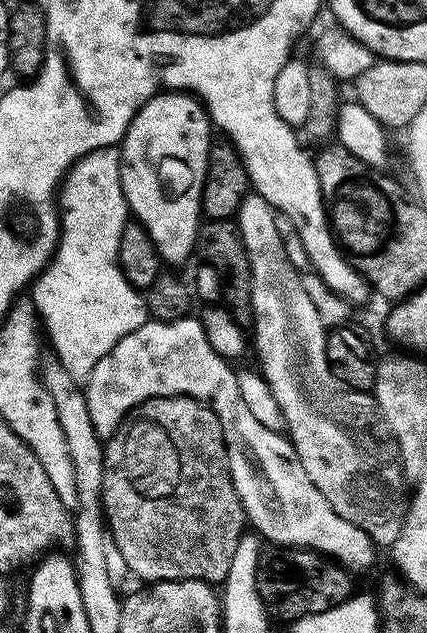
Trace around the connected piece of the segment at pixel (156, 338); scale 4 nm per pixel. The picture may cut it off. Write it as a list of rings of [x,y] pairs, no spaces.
[[[193,316],[185,317],[179,321],[147,320],[136,331],[124,335],[96,367],[87,375],[84,382],[84,392],[87,401],[87,413],[92,421],[92,427],[98,438],[109,439],[114,436],[122,418],[134,408],[153,397],[191,397],[194,401],[201,401],[210,406],[210,410],[220,419],[222,434],[226,440],[226,454],[230,460],[230,474],[238,492],[242,509],[246,513],[246,520],[251,526],[255,525],[267,542],[278,547],[297,547],[298,549],[313,549],[333,557],[340,565],[345,565],[351,571],[366,569],[374,561],[376,546],[367,533],[360,531],[348,519],[336,515],[336,511],[320,495],[316,483],[308,479],[308,471],[300,463],[289,436],[281,432],[264,427],[254,416],[252,411],[244,404],[238,386],[238,373],[230,370],[227,358],[220,356],[208,343],[202,330],[201,320]]]

